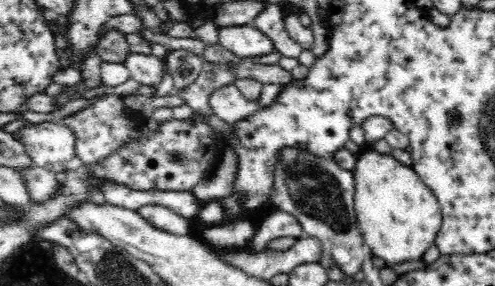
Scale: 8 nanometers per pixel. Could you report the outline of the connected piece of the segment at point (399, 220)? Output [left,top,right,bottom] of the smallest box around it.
[351,147,443,266]

